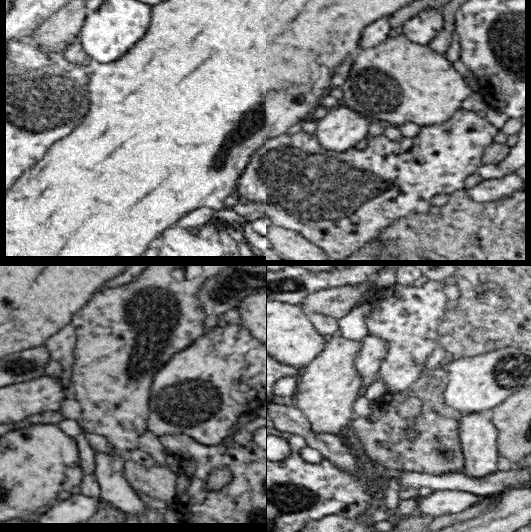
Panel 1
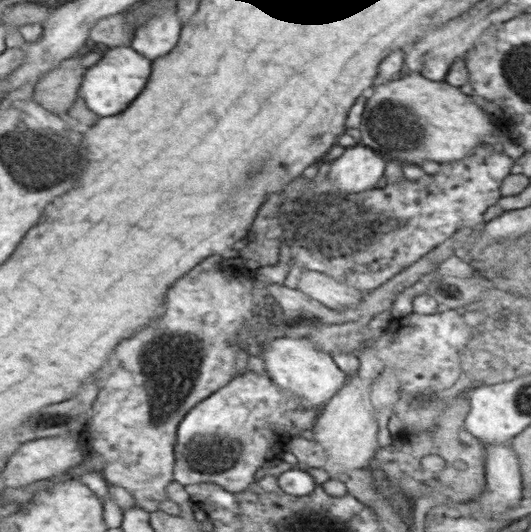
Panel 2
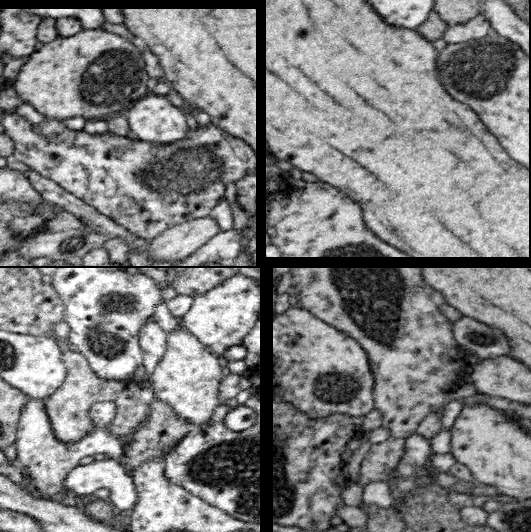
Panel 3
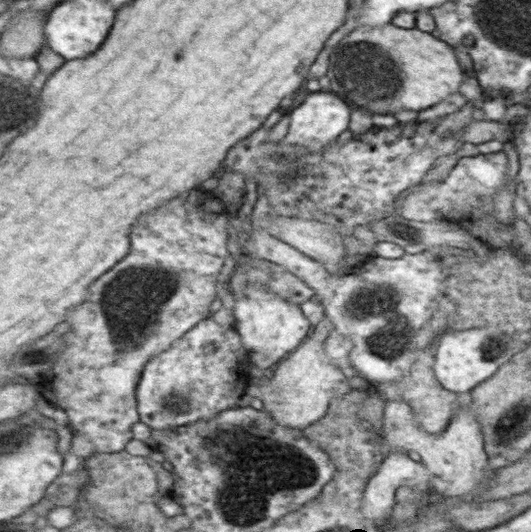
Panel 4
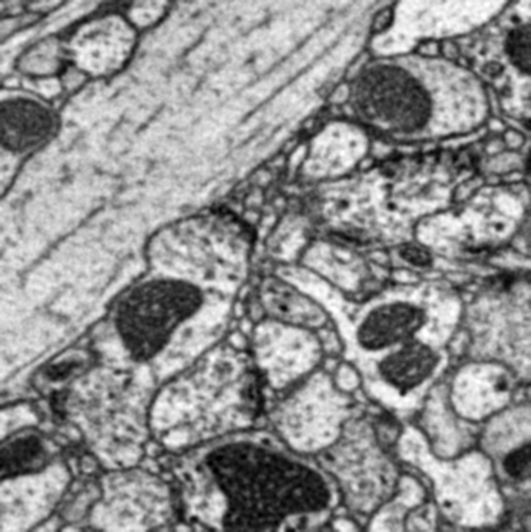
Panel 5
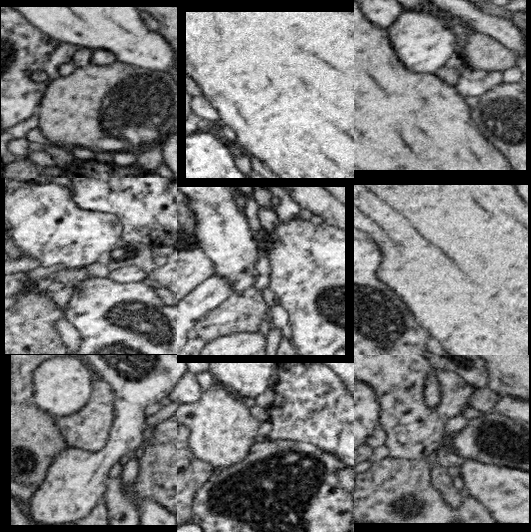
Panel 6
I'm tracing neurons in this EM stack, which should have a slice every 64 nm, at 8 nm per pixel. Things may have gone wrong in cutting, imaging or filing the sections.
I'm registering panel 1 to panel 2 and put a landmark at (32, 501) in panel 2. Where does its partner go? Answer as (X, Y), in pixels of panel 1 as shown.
(6, 446)

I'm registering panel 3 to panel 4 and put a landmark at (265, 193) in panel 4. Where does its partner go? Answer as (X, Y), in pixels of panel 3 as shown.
(217, 194)

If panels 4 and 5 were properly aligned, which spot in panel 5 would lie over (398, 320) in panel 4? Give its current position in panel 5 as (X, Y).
(413, 347)

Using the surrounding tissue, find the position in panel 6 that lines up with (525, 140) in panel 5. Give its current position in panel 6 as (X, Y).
(6, 147)

